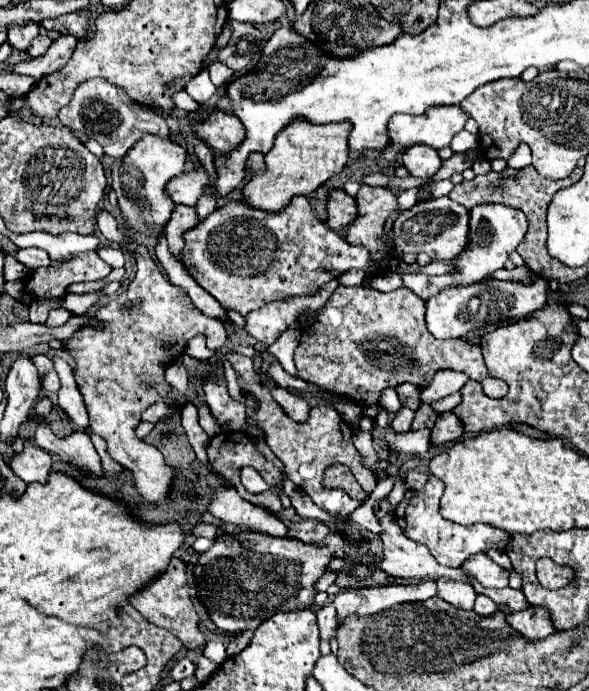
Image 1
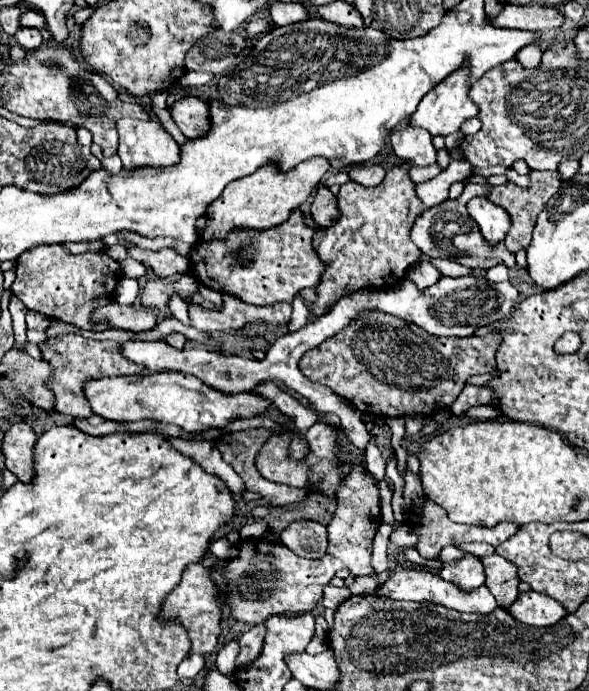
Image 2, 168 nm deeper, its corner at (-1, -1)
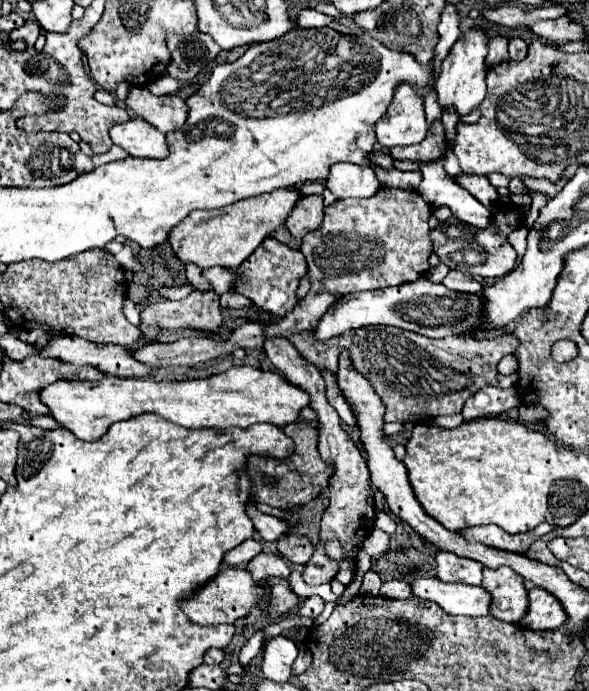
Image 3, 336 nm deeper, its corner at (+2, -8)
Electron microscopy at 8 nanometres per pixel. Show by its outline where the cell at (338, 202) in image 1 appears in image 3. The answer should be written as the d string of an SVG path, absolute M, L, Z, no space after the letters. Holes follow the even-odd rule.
M306 195L298 199L298 205L290 211L290 217L286 217L284 227L290 231L292 237L302 239L308 231L318 229L324 219L324 205L322 195Z

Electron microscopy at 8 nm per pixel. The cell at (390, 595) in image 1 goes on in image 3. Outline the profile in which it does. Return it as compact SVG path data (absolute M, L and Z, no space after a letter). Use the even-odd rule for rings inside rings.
M416 577L412 581L412 593L418 599L438 603L450 615L482 617L488 615L490 593L484 587L472 587L464 583L444 583L438 577Z

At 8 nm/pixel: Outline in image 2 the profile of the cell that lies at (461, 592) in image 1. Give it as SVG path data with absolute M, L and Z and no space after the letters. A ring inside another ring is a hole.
M465 556L461 562L445 564L439 572L441 578L461 586L461 590L475 590L485 582L485 574L481 568L481 560L473 556Z

